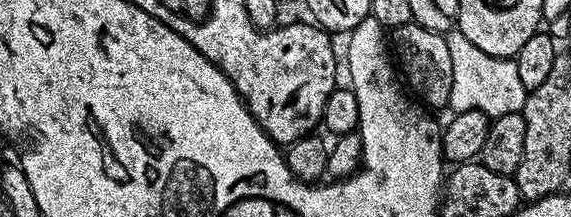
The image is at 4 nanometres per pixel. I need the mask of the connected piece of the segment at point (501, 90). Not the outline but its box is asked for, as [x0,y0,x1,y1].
[446,28,530,120]

